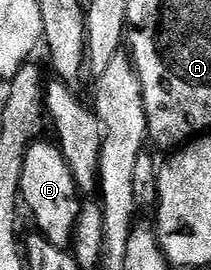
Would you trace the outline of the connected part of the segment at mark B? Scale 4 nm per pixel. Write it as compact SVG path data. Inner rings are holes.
M41 138L30 144L23 158L20 199L29 207L29 212L33 215L33 220L37 223L36 231L45 239L49 240L57 248L68 249L73 243L73 231L77 229L77 219L81 213L82 197L75 178L71 174L71 166L67 166L67 158L63 158L61 149L56 143L46 141Z

